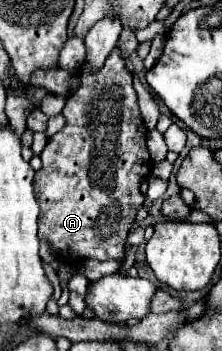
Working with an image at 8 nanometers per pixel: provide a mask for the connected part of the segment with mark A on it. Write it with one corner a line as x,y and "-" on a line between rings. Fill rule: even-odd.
115,48
107,56
103,68
95,72
91,72
91,68
83,64
79,70
79,80
79,88
67,98
67,104
63,108
67,124
49,140
49,144
41,152
43,168
35,172
33,188
35,198
41,206
39,238
55,246
65,262
67,256
73,262
81,262
87,258
115,260
123,258
125,238
131,230
131,224
135,222
139,206
145,200
139,186
151,174
153,168
153,162
145,146
147,128
139,114
133,76
127,70
125,58
121,56
119,48

